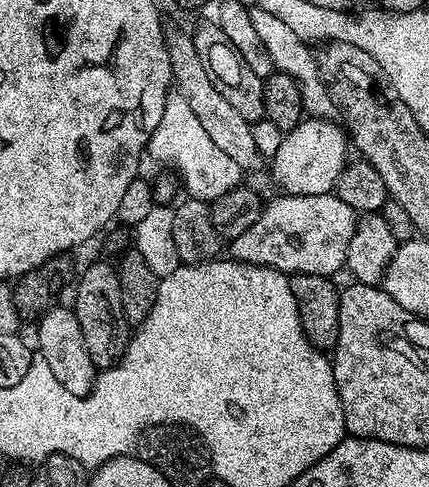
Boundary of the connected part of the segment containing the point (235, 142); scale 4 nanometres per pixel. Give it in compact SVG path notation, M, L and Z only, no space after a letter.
M166 31L165 45L171 58L173 84L176 91L181 92L183 98L187 98L187 106L191 106L191 110L194 112L195 118L199 118L204 132L211 137L211 142L215 142L215 146L219 146L219 150L223 150L223 154L228 154L234 160L235 166L241 168L242 173L257 172L264 164L266 167L266 157L261 156L255 146L253 124L245 120L243 114L239 114L239 110L235 110L235 106L231 106L231 102L227 102L227 98L223 98L217 81L209 75L208 68L205 67L195 50L192 35L184 36L181 32Z

